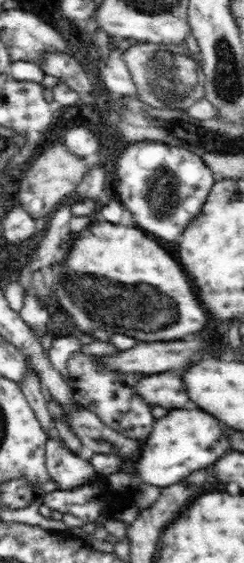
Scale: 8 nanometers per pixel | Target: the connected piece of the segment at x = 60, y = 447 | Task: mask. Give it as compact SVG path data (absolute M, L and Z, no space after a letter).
M48 439L45 444L46 468L59 489L75 489L91 483L96 470L90 462L79 458L60 440Z

